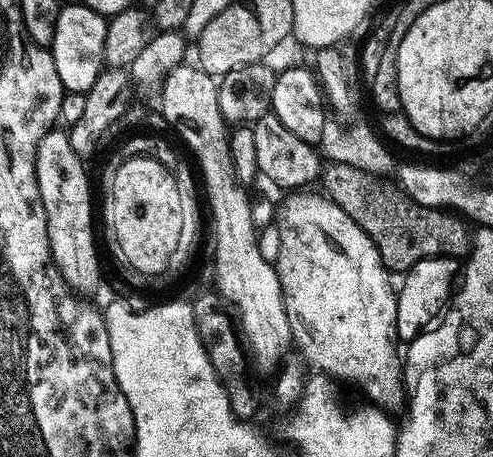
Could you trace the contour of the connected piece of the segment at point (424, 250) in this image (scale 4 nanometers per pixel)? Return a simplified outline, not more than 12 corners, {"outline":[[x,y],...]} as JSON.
{"outline":[[349,164],[322,167],[326,197],[367,233],[389,272],[459,260],[462,217],[402,198]]}

